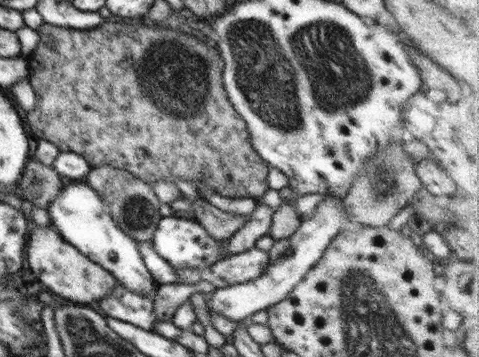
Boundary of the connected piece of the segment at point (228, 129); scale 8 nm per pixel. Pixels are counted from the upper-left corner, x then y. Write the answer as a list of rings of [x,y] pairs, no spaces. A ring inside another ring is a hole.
[[[121,20],[124,23],[108,23],[97,28],[77,30],[50,25],[44,22],[37,32],[40,41],[34,51],[24,56],[28,64],[28,79],[38,101],[44,103],[44,140],[48,140],[58,147],[60,152],[71,151],[83,155],[92,166],[111,165],[118,169],[125,169],[130,173],[143,179],[146,183],[153,184],[159,179],[172,181],[186,180],[192,182],[197,180],[212,187],[216,193],[226,197],[251,197],[260,198],[268,190],[268,163],[262,159],[251,142],[246,122],[237,114],[232,107],[226,90],[222,87],[222,70],[224,62],[221,61],[219,53],[212,46],[208,46],[202,40],[186,35],[180,30],[172,28],[150,28],[140,25],[138,22]],[[102,137],[110,137],[110,143],[102,143]]]

